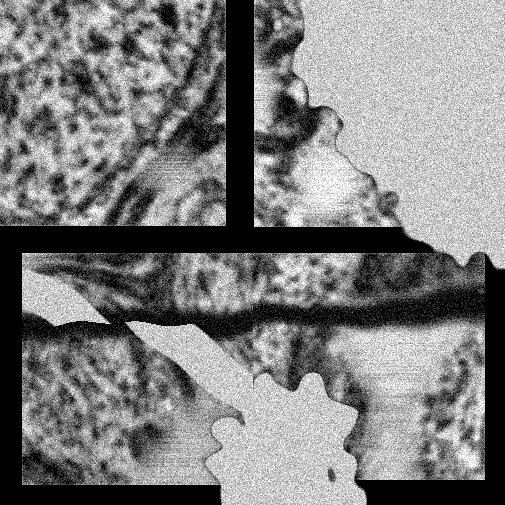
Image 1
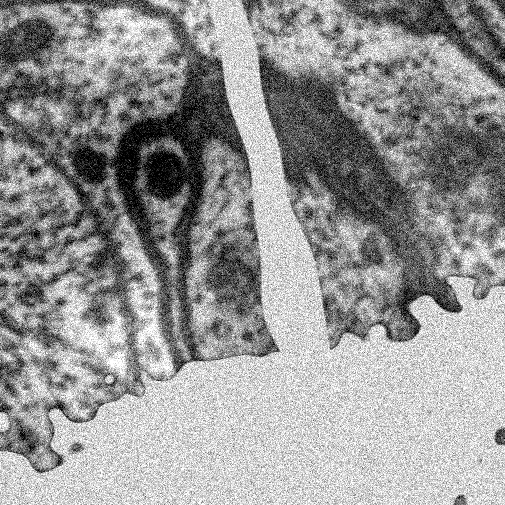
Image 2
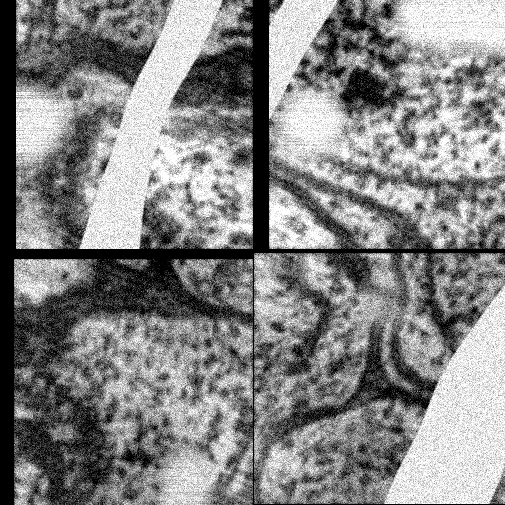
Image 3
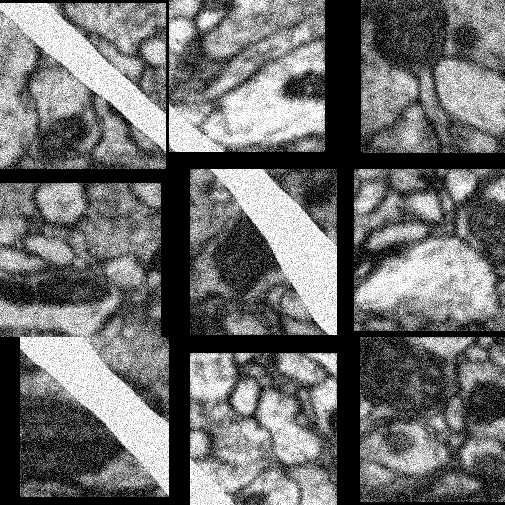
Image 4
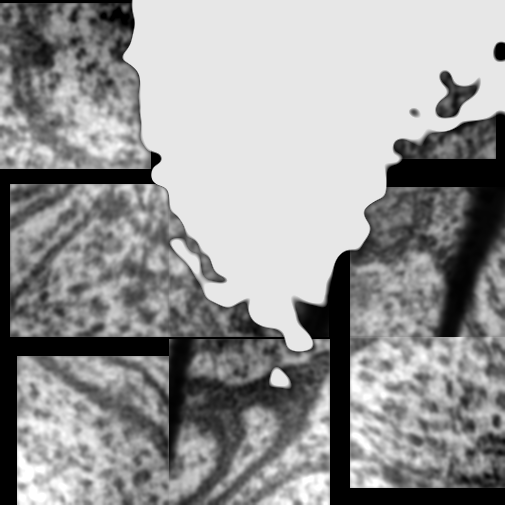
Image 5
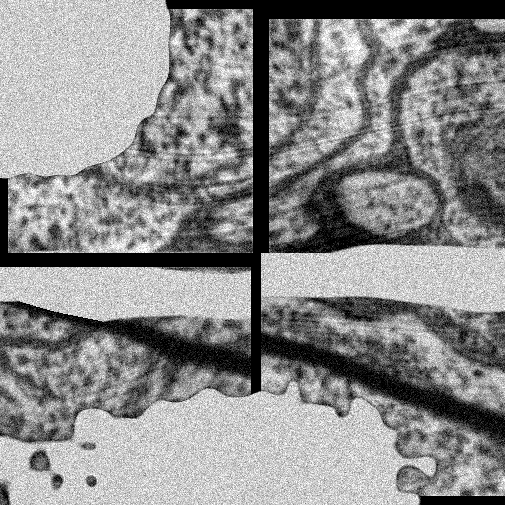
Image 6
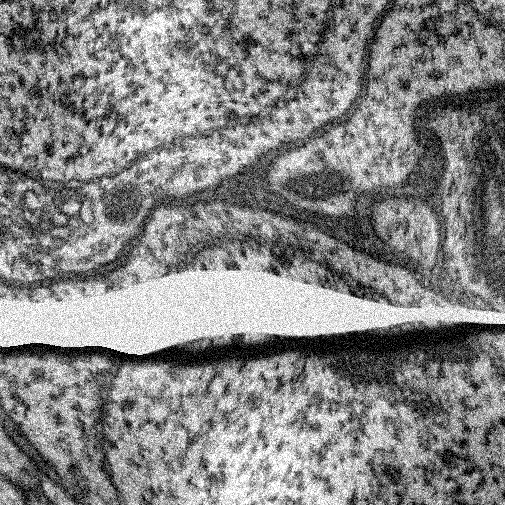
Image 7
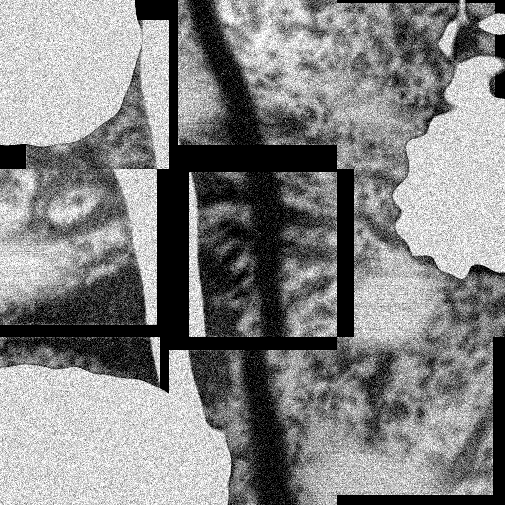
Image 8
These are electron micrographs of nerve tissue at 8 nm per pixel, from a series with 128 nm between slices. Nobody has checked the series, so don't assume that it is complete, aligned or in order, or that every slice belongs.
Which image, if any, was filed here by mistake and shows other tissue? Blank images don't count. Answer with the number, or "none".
4

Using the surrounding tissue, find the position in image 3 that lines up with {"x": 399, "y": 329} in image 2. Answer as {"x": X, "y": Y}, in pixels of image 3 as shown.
{"x": 94, "y": 58}

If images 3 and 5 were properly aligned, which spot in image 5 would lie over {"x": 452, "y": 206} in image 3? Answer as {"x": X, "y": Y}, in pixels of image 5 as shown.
{"x": 451, "y": 455}

